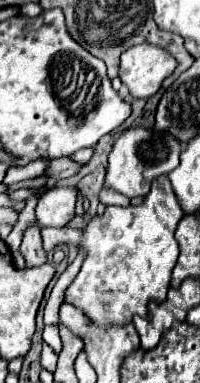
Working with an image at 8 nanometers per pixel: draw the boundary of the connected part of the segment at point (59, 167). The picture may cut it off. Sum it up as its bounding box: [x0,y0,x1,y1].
[46,158,80,180]

